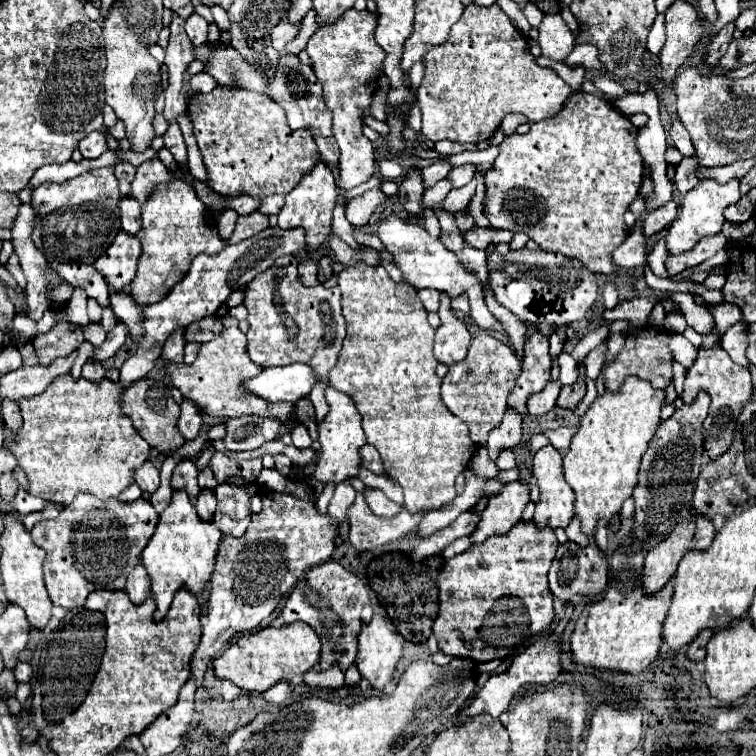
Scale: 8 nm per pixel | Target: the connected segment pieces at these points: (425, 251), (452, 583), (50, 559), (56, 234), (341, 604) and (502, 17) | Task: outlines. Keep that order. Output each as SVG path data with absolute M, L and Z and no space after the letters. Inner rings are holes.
M380 214L380 222L378 222L378 230L376 230L378 238L382 240L384 248L394 256L394 264L398 266L398 270L402 272L402 278L418 288L436 288L436 290L444 290L450 296L458 296L462 290L470 296L470 316L476 320L476 324L480 328L486 330L498 330L502 332L502 326L494 320L494 316L488 312L484 300L482 300L482 286L480 280L476 276L472 276L468 270L462 268L462 264L458 262L458 258L454 256L454 252L450 252L438 238L430 236L422 226L410 224L394 214Z
M518 520L510 532L492 536L482 544L472 544L466 552L450 558L438 576L440 610L432 626L432 632L438 638L438 648L450 656L476 658L476 662L504 660L534 640L536 634L548 630L554 620L554 594L548 588L548 570L556 546L558 540L552 528L538 528L532 520Z
M78 494L72 506L62 510L60 520L42 520L32 528L32 540L46 550L44 580L54 604L66 610L84 606L84 600L94 590L124 590L124 582L140 560L152 530L156 528L154 506L140 498L134 502L120 502L116 498L100 500L94 494ZM74 522L92 522L92 526L68 528Z
M94 168L62 184L44 182L32 190L32 208L38 212L34 222L34 246L48 262L88 262L92 264L112 244L120 230L120 190L114 168Z
M328 560L320 566L314 566L304 580L302 594L290 594L286 600L286 606L282 610L284 624L292 624L296 620L302 620L310 624L316 634L320 634L322 640L322 652L320 652L320 666L322 670L330 664L338 662L342 670L346 670L354 658L356 658L356 642L360 624L370 620L374 614L368 590L364 582L350 570L346 570L342 564Z
M474 4L466 6L460 20L452 26L448 40L424 56L424 66L424 80L416 92L416 98L422 110L422 134L432 142L452 140L478 144L482 140L490 140L506 114L520 112L530 124L534 124L556 116L572 94L572 88L552 68L536 66L526 38L516 30L508 14L498 4L488 8Z

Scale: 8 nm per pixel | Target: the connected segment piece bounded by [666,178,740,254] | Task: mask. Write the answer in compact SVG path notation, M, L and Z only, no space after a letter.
M706 178L700 180L696 188L688 190L686 196L682 198L682 214L680 218L674 220L674 224L668 230L666 236L666 244L668 244L668 252L686 252L690 250L700 238L704 236L712 236L718 234L722 230L724 224L724 208L730 206L732 202L740 200L740 190L738 190L738 180L730 180L726 184L720 184L714 178Z

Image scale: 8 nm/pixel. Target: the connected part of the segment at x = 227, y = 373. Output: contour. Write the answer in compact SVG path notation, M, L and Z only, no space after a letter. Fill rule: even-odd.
M224 316L224 332L214 338L212 342L202 344L198 358L192 364L176 364L176 362L164 362L164 372L170 378L170 382L182 392L184 398L196 402L196 406L212 416L212 418L238 418L246 414L260 414L260 416L278 416L282 422L286 422L290 410L294 404L290 402L262 402L262 398L256 398L254 394L244 394L240 390L240 382L244 378L256 376L262 368L250 362L250 356L246 352L246 334L240 332L238 320Z

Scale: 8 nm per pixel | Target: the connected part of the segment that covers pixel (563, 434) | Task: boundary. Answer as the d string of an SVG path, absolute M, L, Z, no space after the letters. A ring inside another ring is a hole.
M566 428L566 430L546 430L544 436L548 436L550 444L552 444L556 450L568 450L574 432L576 432L576 428Z

